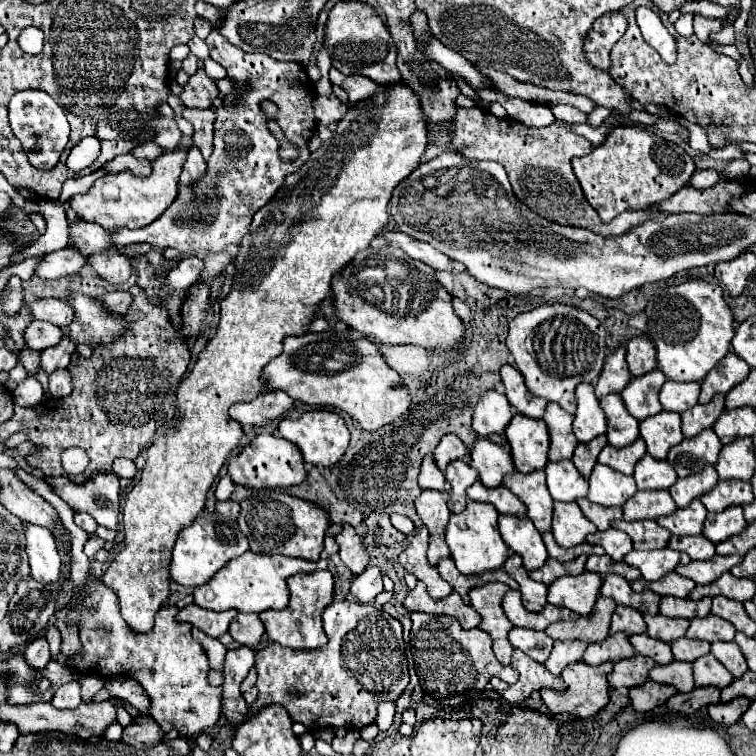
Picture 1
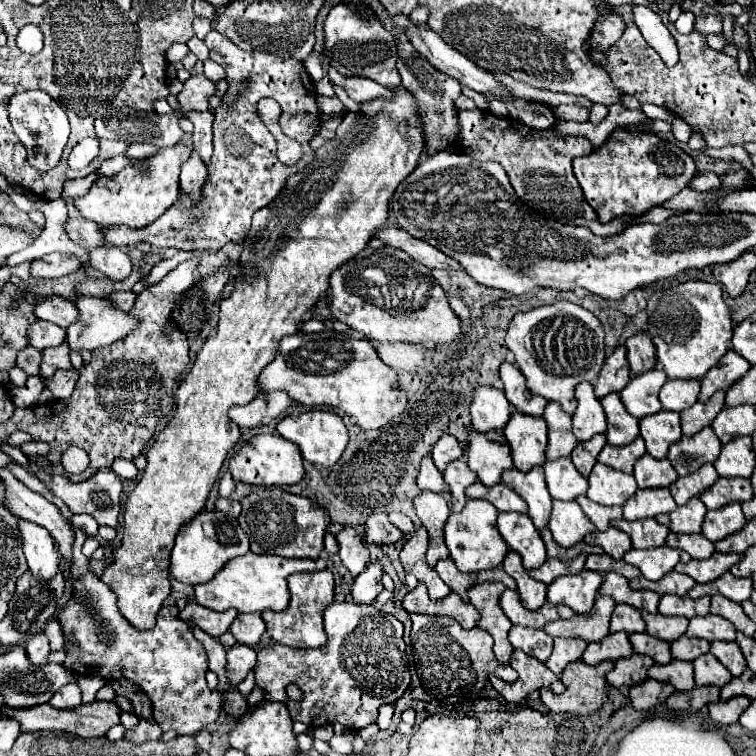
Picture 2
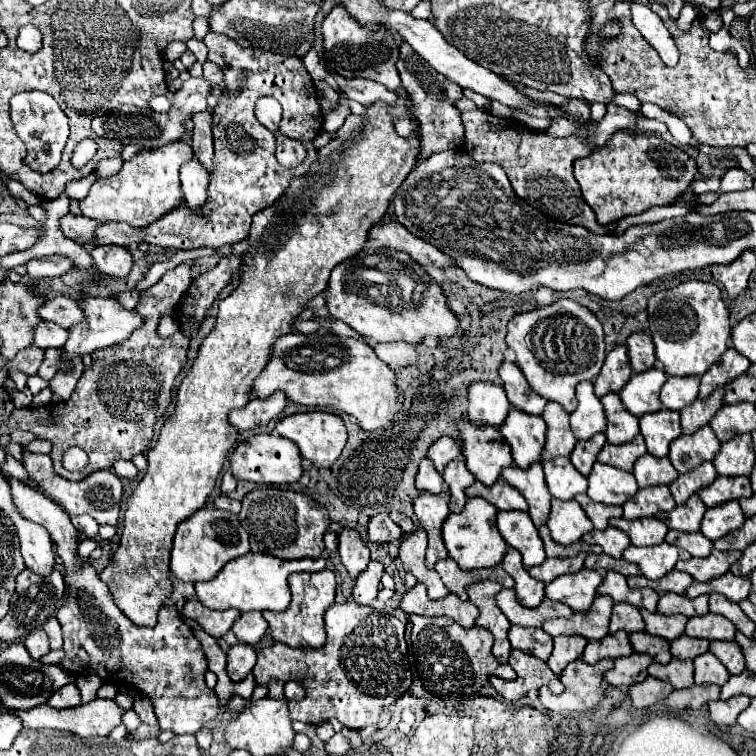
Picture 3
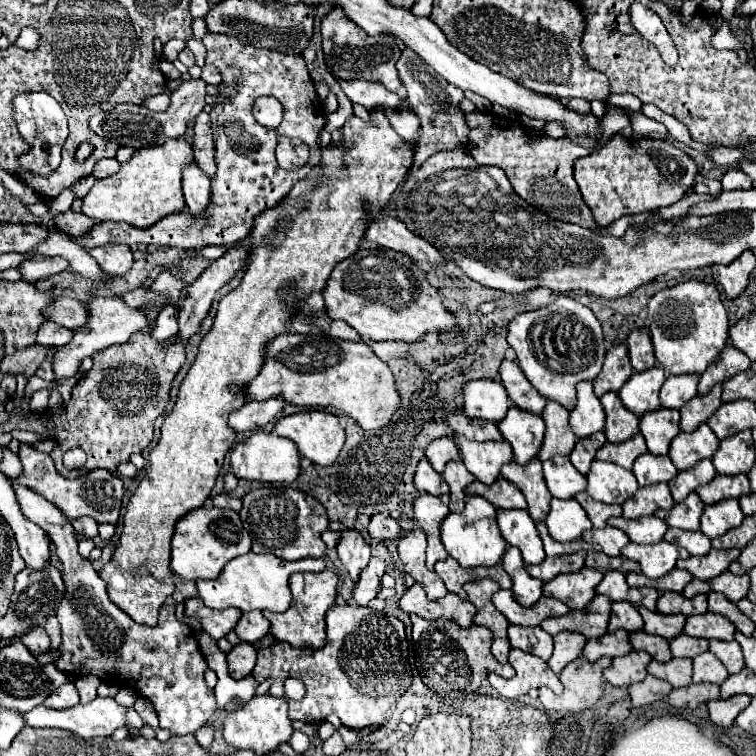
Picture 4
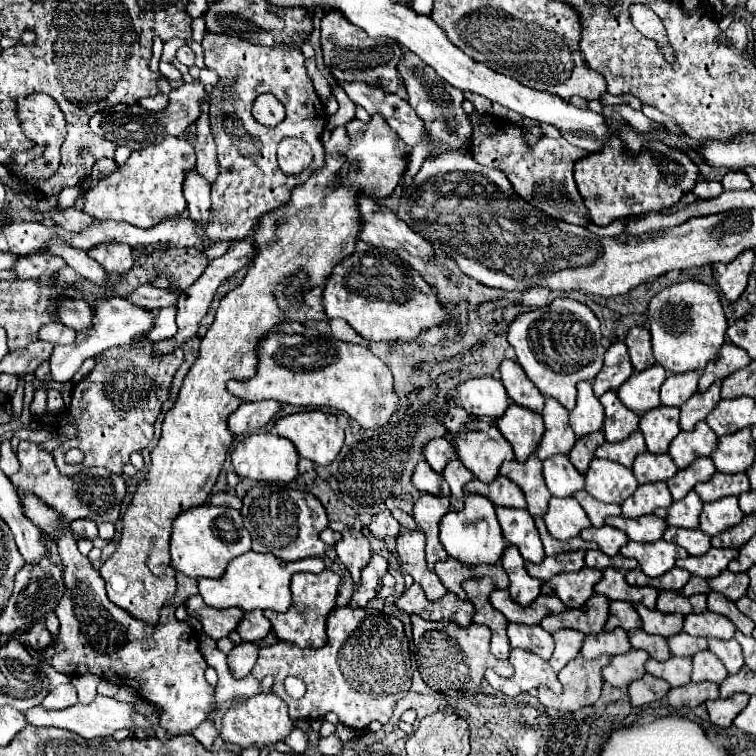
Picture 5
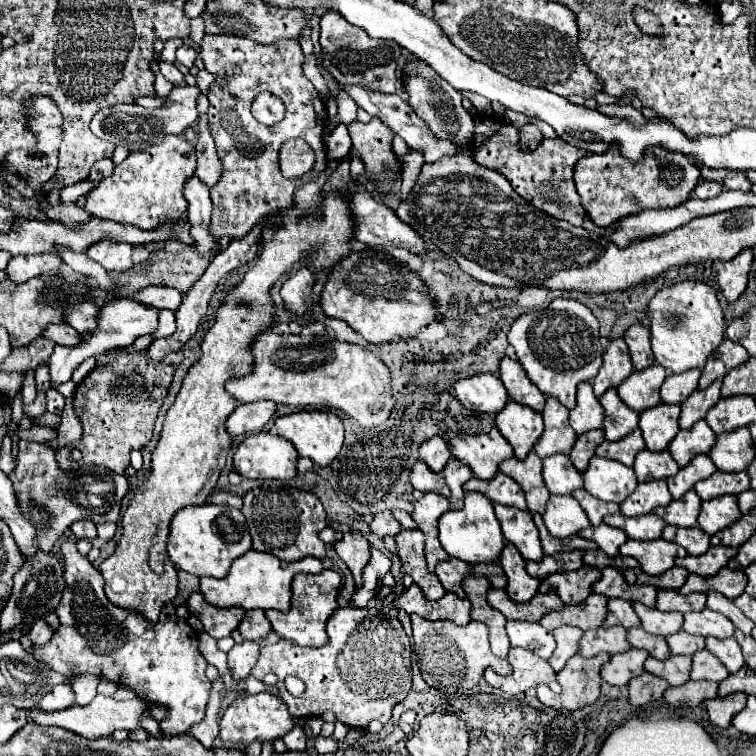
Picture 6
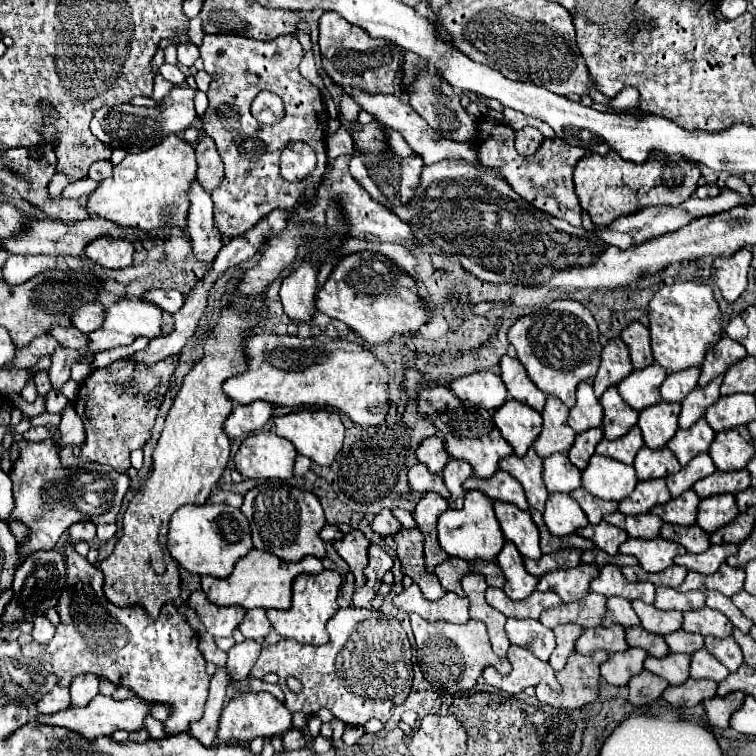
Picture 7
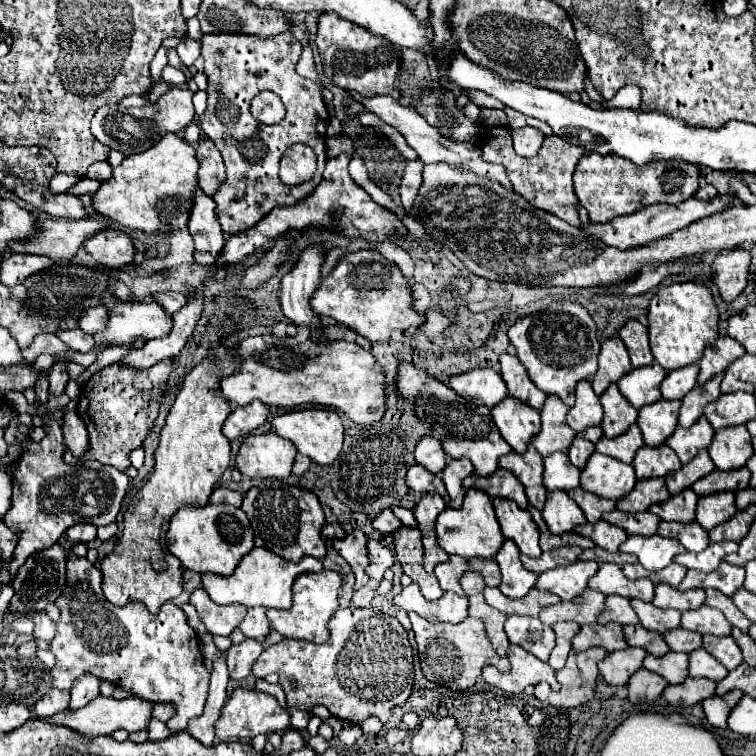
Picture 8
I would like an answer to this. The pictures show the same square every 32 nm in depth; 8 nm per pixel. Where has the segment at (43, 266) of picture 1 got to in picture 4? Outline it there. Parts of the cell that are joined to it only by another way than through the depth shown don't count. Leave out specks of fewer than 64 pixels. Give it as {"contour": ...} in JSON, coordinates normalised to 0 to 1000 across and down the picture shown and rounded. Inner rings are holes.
{"contour":[[[45,339],[26,349],[26,360],[29,360],[29,368],[48,373],[53,368],[66,368],[71,362],[79,362],[90,352],[93,352],[90,344],[79,339]]]}

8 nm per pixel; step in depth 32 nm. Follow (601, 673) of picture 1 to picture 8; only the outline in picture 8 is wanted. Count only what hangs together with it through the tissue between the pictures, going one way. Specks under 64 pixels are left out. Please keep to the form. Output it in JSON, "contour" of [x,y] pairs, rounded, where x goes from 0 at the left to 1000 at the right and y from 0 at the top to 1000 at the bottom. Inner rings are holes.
{"contour":[[[786,857],[775,862],[754,862],[746,886],[735,892],[741,915],[733,915],[725,905],[712,905],[706,918],[712,926],[725,929],[735,937],[762,937],[786,923],[791,902],[791,876],[802,870],[802,860]]]}

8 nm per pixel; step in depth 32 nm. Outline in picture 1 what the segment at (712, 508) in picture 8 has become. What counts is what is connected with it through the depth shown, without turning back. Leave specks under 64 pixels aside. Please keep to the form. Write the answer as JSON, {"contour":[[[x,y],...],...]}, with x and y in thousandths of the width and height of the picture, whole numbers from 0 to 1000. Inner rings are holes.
{"contour":[[[966,669],[966,675],[960,677],[950,677],[950,680],[937,680],[934,693],[931,693],[931,709],[950,720],[958,717],[974,706],[979,706],[984,698],[989,696],[981,669]]]}

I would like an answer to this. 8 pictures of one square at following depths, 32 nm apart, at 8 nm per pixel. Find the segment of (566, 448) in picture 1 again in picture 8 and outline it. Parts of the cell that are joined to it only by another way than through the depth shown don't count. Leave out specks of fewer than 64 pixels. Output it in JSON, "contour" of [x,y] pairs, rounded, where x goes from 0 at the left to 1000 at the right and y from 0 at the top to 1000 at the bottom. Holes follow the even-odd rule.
{"contour":[[[725,524],[714,548],[717,548],[717,566],[706,577],[704,590],[714,598],[714,603],[749,598],[762,577],[762,571],[749,561],[751,537],[738,524]]]}

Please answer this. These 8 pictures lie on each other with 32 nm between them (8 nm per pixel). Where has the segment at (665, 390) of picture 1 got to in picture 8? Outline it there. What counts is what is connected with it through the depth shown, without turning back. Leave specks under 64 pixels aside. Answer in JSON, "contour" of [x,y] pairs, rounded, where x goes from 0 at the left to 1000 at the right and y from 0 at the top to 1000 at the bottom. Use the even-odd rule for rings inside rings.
{"contour":[[[907,484],[907,489],[889,489],[881,495],[873,516],[878,529],[902,529],[918,511],[923,500],[923,484]]]}

